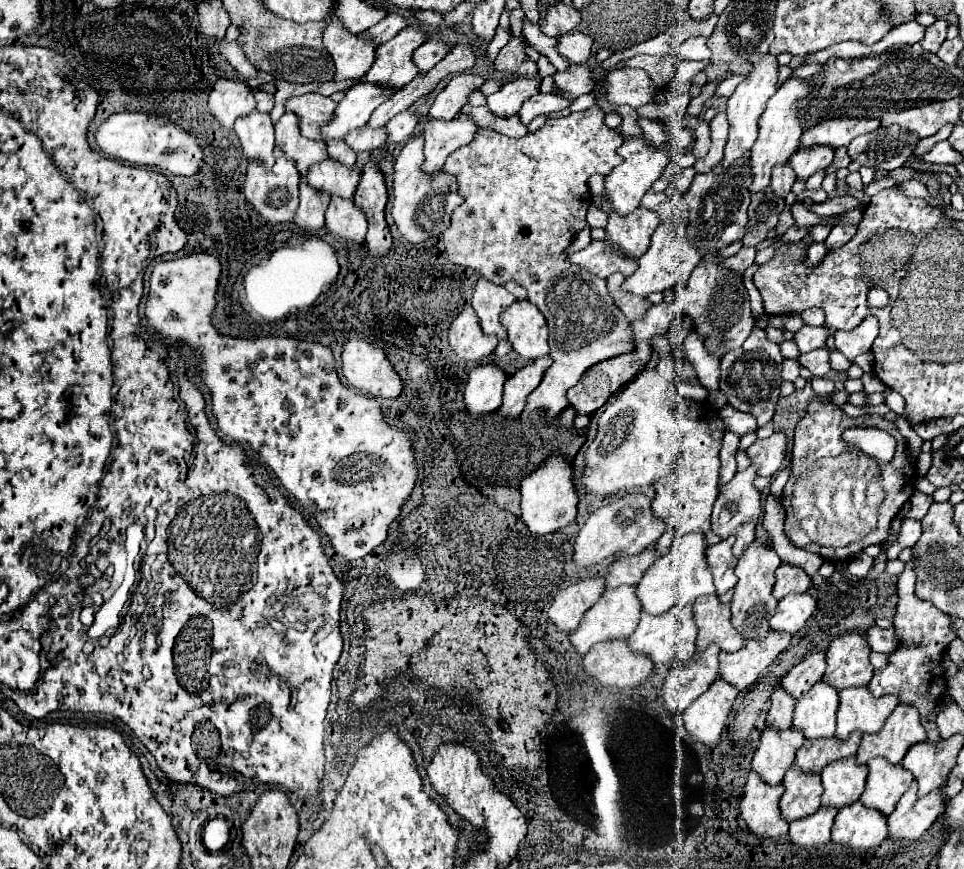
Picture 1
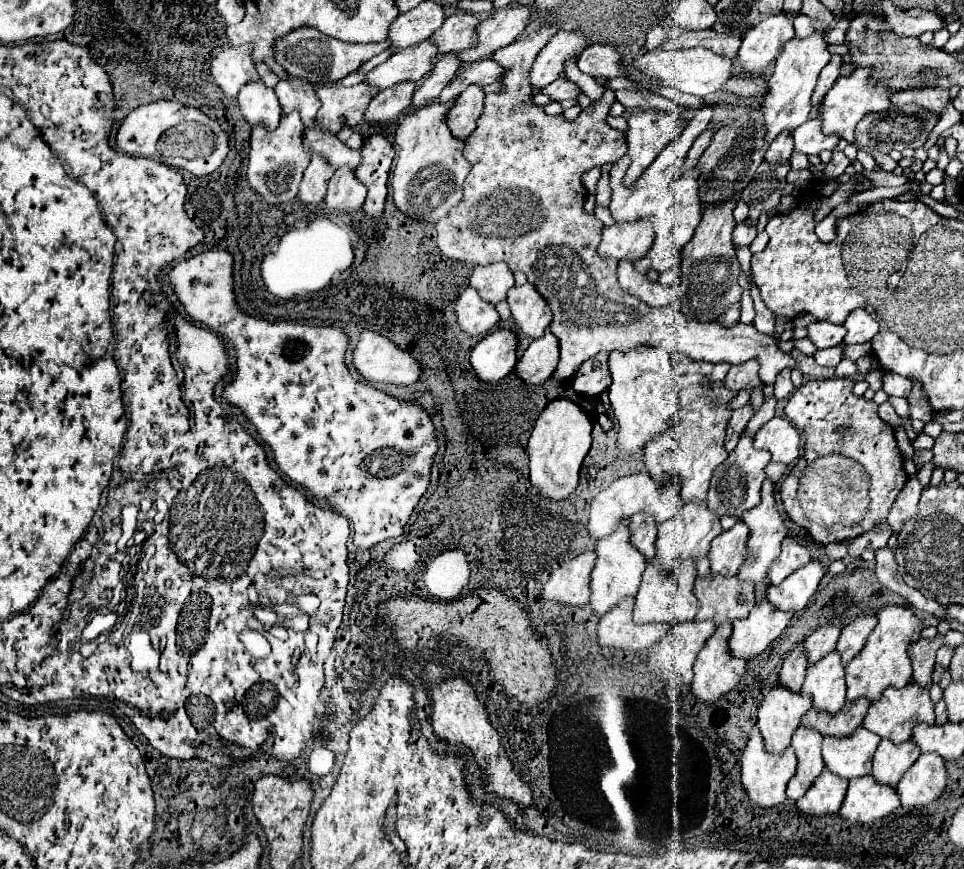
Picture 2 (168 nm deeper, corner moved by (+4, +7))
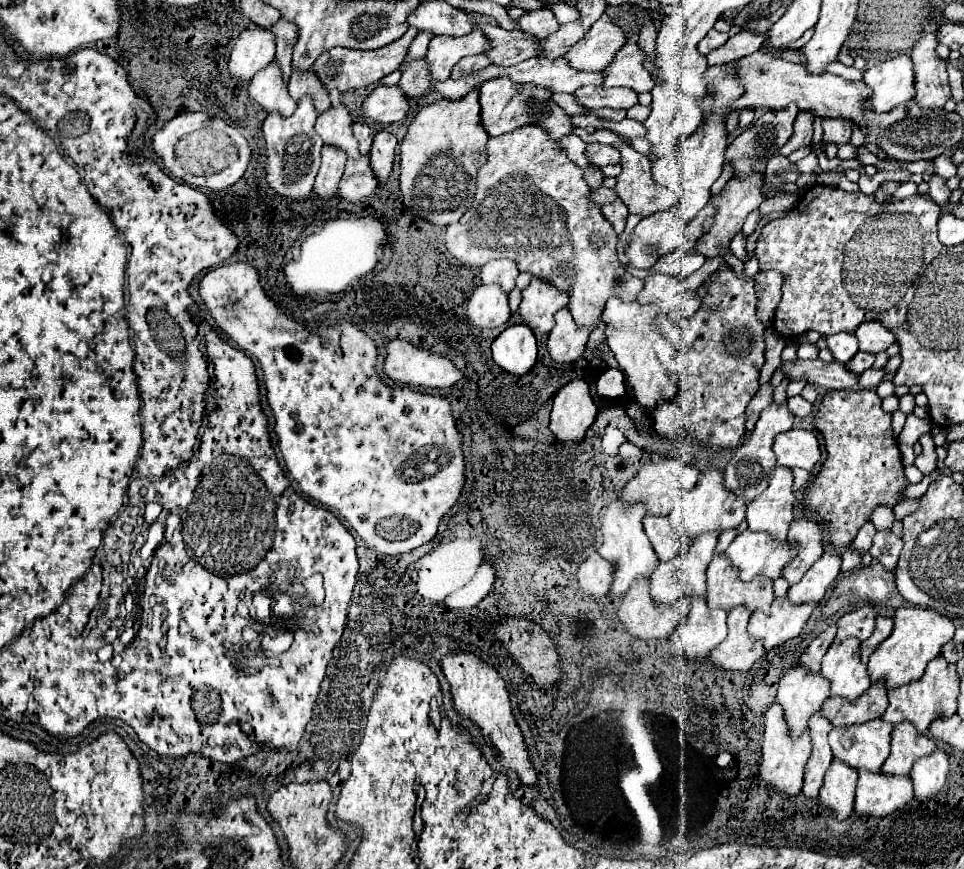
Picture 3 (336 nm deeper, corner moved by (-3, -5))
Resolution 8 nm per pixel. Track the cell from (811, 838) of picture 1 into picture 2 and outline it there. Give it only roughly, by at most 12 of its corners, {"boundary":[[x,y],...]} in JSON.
{"boundary":[[823,773],[797,801],[807,817],[839,811],[847,783]]}

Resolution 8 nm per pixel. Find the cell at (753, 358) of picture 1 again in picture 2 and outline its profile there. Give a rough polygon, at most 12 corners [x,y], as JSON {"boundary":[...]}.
{"boundary":[[757,361],[731,365],[725,385],[741,389],[763,389],[757,377]]}

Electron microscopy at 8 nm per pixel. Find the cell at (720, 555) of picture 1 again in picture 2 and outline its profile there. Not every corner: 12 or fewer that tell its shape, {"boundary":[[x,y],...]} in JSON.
{"boundary":[[737,521],[713,539],[711,573],[733,577],[747,557],[749,529]]}

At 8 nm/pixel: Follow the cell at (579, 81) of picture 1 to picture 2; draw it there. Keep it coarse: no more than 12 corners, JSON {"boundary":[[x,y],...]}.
{"boundary":[[589,45],[577,67],[591,77],[625,77],[621,55],[609,45]]}

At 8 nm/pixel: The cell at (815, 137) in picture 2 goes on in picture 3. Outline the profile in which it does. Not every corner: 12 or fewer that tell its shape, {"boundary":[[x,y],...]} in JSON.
{"boundary":[[822,119],[826,143],[848,143],[852,121]]}

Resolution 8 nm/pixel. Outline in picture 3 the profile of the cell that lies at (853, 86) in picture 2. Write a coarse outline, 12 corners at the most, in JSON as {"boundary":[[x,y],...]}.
{"boundary":[[908,55],[864,73],[870,105],[884,113],[914,97]]}

